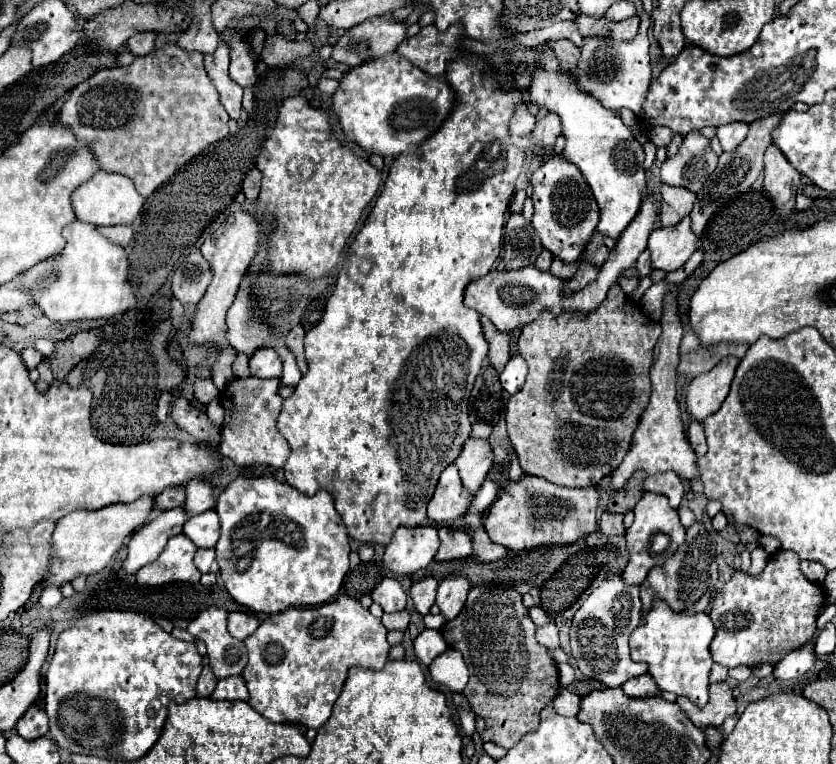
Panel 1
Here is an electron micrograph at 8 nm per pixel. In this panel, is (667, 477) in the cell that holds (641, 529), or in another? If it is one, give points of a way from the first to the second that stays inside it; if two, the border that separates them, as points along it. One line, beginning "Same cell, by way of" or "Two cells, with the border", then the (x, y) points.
Two cells, with the border (645, 491), (664, 494), (665, 497), (669, 498), (670, 506), (674, 510), (678, 511)

